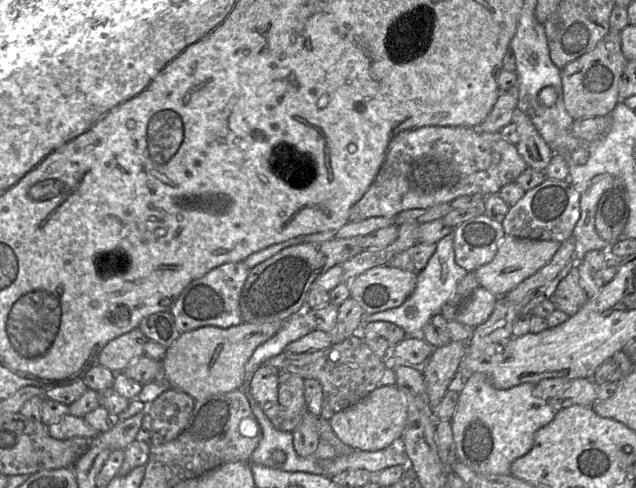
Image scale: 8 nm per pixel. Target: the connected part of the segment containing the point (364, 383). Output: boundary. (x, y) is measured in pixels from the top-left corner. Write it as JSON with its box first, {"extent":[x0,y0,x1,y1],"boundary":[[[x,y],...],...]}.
{"extent":[262,333,387,421],"boundary":[[[357,333],[323,350],[299,354],[283,351],[262,365],[286,370],[302,379],[317,380],[323,392],[320,418],[329,421],[334,414],[357,403],[380,385],[380,379],[387,367],[387,361],[377,357],[364,342],[363,335]]]}

